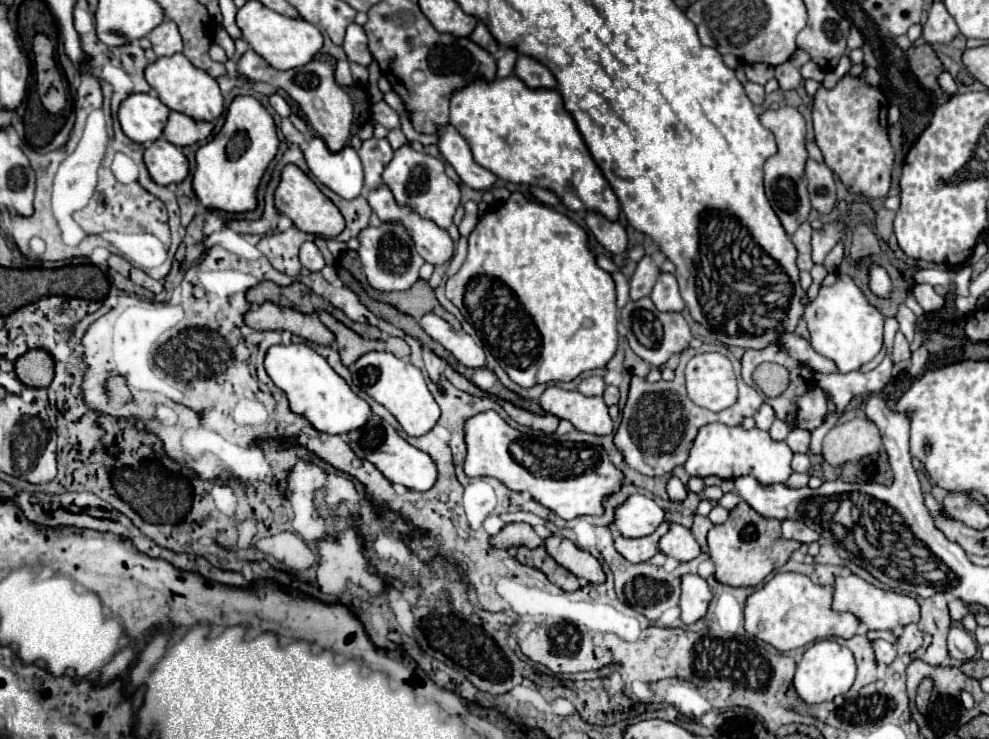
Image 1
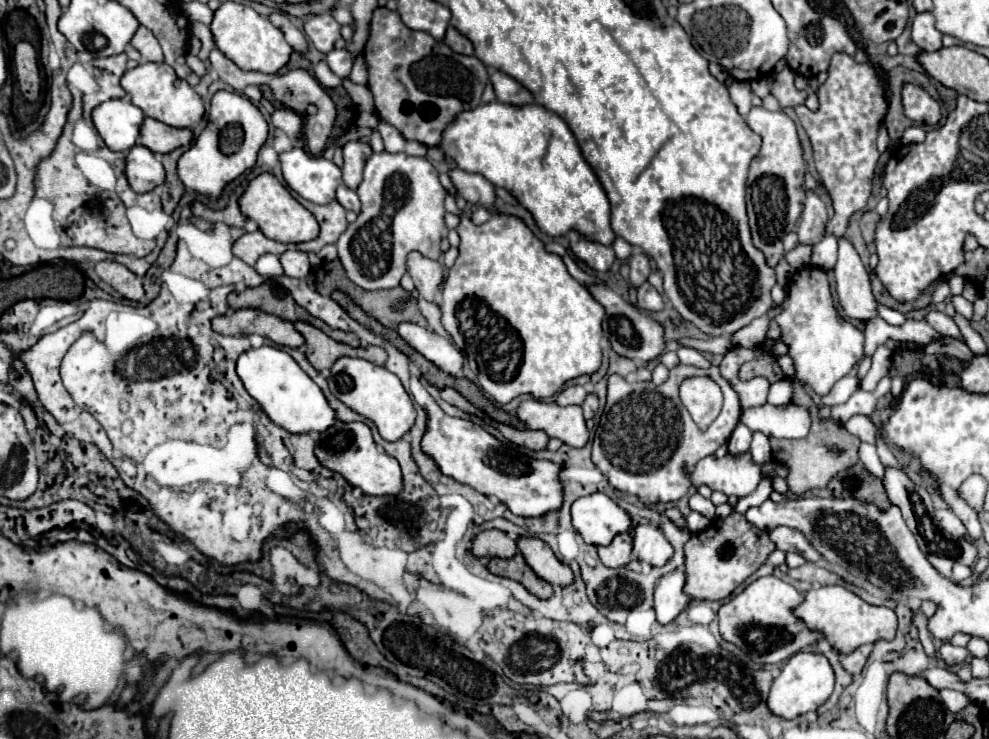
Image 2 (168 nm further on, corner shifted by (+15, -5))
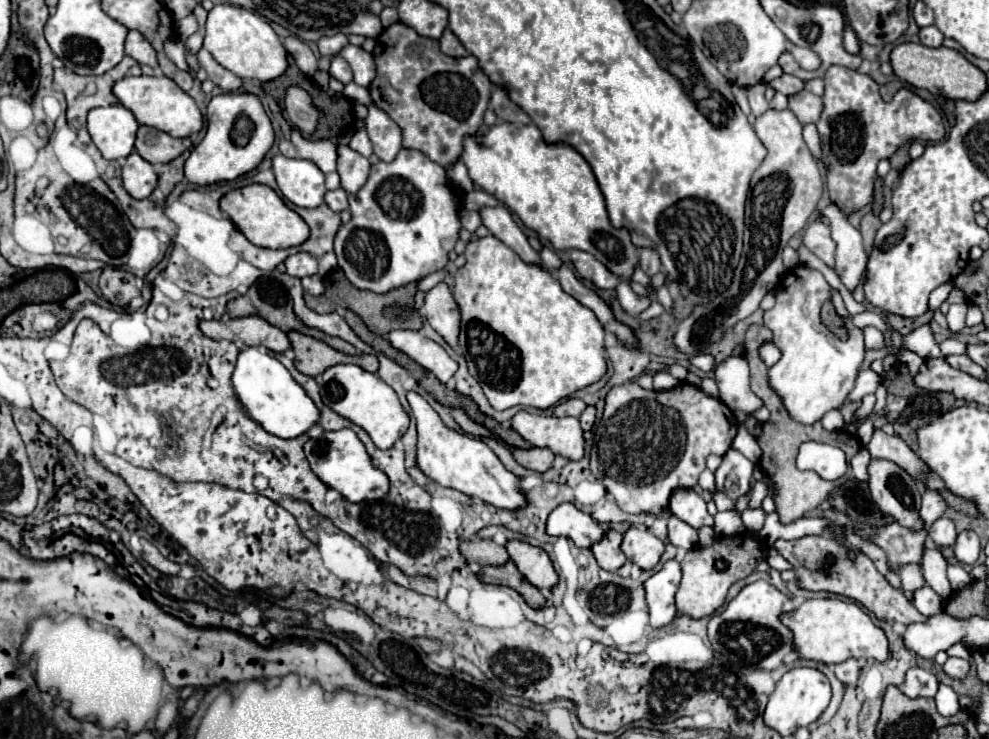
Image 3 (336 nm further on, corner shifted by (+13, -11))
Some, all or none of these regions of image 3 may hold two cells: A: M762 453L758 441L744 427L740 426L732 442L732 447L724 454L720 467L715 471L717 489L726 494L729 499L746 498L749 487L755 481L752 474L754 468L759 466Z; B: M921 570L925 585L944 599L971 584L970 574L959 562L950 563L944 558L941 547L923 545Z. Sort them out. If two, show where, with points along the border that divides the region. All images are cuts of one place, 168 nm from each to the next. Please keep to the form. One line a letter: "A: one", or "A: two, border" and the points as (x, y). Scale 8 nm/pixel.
A: two, border (731, 447), (743, 453), (755, 466)
B: two, border (951, 563), (946, 568), (946, 576), (952, 592)

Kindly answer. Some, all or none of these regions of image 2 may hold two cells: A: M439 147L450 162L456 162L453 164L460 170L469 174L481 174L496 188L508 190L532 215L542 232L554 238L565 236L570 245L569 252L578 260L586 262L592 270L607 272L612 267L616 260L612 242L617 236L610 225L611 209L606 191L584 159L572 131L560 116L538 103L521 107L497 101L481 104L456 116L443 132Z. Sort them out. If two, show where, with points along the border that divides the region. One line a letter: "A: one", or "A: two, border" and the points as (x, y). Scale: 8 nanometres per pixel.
A: two, border (565, 235), (568, 231), (574, 230), (585, 239), (597, 241), (611, 247)

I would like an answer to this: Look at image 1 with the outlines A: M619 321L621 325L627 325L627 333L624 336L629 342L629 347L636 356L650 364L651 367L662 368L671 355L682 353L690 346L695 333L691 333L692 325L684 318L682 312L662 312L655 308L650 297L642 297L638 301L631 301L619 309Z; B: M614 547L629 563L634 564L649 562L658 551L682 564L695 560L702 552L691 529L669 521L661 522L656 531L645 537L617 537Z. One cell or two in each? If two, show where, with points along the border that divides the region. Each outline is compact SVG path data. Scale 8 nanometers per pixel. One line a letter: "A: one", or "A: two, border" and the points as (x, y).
A: one
B: two, border (672, 524), (658, 540), (659, 550)

